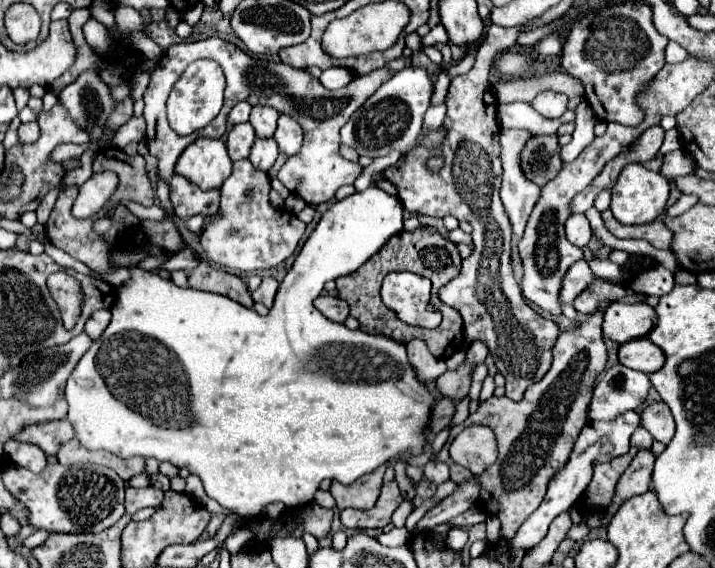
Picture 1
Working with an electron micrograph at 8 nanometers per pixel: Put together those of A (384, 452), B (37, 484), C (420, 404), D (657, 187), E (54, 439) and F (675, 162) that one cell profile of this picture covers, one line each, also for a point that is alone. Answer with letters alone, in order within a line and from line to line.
A C
B
D
E
F

